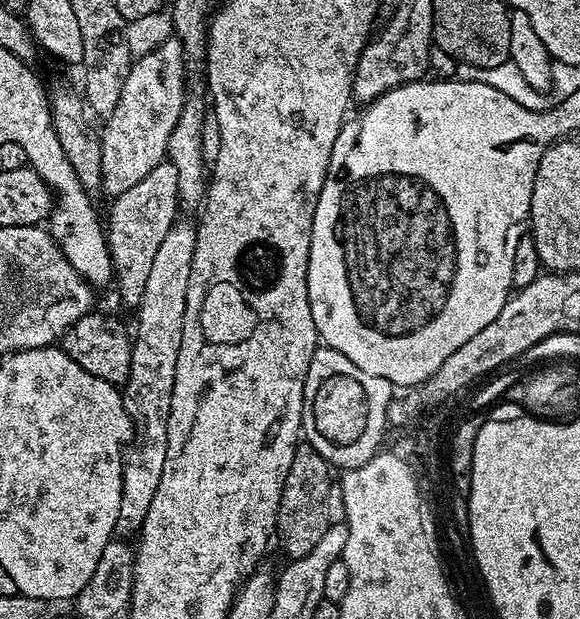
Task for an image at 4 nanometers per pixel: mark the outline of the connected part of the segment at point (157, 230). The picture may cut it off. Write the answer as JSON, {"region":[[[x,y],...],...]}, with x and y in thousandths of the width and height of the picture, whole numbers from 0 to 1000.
{"region":[[[288,258],[259,271],[259,278],[252,278],[252,284],[231,297],[231,304],[217,304],[217,310],[191,321],[193,336],[183,346],[183,376],[186,405],[193,415],[197,464],[207,473],[209,485],[226,498],[240,496],[245,472],[252,472],[252,452],[266,426],[266,412],[279,388],[286,388],[286,375],[293,375],[307,355],[303,333],[309,331],[309,321],[307,271]]]}

